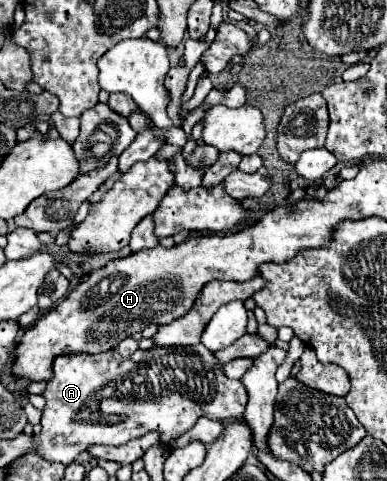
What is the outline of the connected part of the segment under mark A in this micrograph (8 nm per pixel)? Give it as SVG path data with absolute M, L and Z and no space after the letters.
M203 344L189 348L151 348L137 350L129 358L119 356L117 350L107 350L101 354L85 356L57 356L53 360L53 376L43 392L47 404L41 418L41 434L37 436L35 452L47 460L71 464L79 452L93 444L121 446L127 440L139 438L151 430L161 432L161 442L185 434L197 418L207 416L211 420L241 418L247 404L245 386L239 380L229 380L223 374L223 366L217 364L217 356Z

